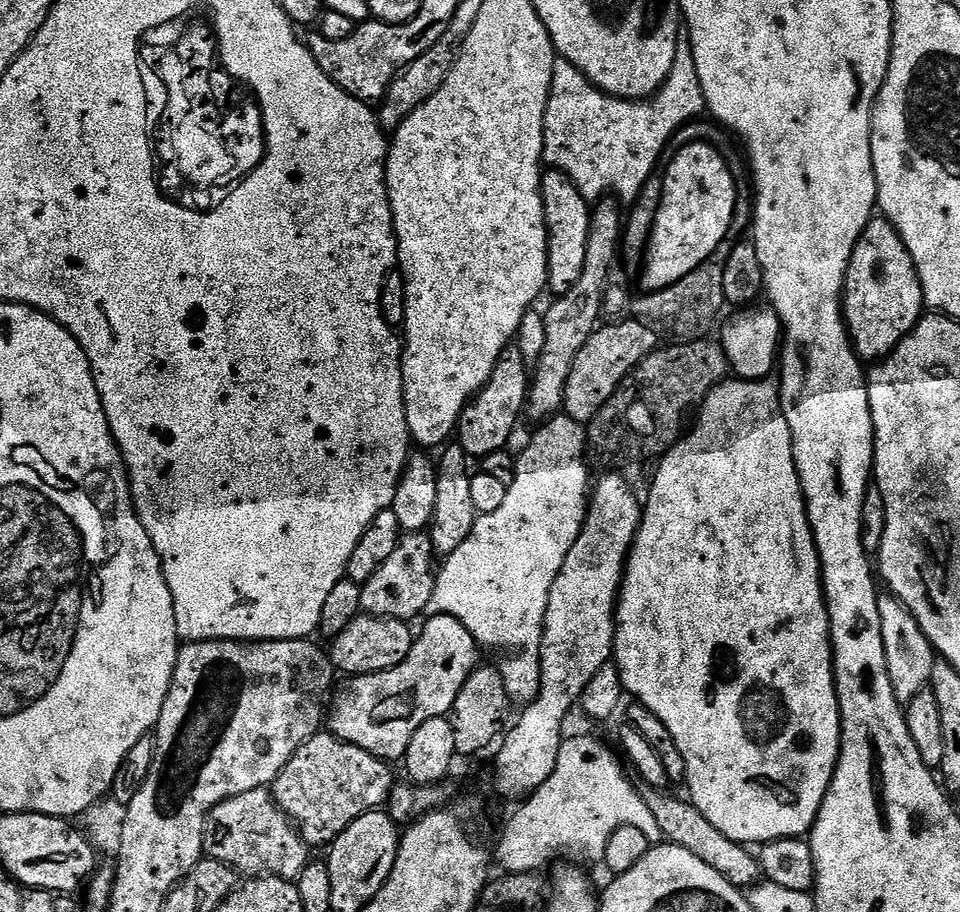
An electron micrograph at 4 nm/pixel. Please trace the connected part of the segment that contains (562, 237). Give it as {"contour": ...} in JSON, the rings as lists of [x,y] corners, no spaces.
{"contour":[[[548,168],[540,177],[540,193],[542,194],[542,206],[544,207],[544,225],[548,231],[548,288],[556,296],[565,296],[582,278],[582,266],[586,266],[586,238],[590,238],[590,222],[592,221],[592,208],[590,202],[556,168]]]}

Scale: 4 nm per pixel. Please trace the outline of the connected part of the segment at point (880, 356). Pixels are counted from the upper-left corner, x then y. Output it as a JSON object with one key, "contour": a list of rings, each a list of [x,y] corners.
{"contour":[[[869,220],[858,238],[844,275],[842,311],[849,341],[864,362],[883,361],[925,315],[924,291],[918,270],[910,258],[910,250],[906,250],[898,230],[894,230],[889,220]]]}

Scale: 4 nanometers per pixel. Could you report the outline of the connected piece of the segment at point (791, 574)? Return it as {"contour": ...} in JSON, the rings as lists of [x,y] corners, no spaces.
{"contour":[[[725,378],[713,388],[698,409],[700,421],[692,433],[685,435],[673,446],[666,455],[660,457],[655,465],[656,473],[652,476],[652,485],[648,488],[648,501],[642,504],[640,528],[636,531],[636,537],[632,548],[628,551],[628,563],[624,566],[624,581],[620,583],[620,599],[616,606],[616,643],[614,645],[614,663],[620,672],[620,681],[625,693],[635,703],[642,705],[650,714],[654,714],[670,730],[670,738],[682,750],[682,758],[686,762],[686,785],[692,791],[691,803],[696,805],[726,838],[745,846],[763,846],[775,840],[794,840],[804,838],[812,831],[812,824],[818,818],[818,810],[826,798],[826,790],[832,781],[832,775],[836,772],[836,763],[840,757],[840,707],[836,697],[836,675],[832,673],[832,633],[828,626],[828,607],[824,605],[824,585],[820,578],[820,555],[816,549],[816,539],[812,536],[812,527],[808,524],[808,506],[804,502],[804,491],[798,478],[798,470],[794,462],[794,450],[792,449],[792,431],[784,417],[784,411],[780,405],[779,387],[771,379],[744,380],[739,378]]]}

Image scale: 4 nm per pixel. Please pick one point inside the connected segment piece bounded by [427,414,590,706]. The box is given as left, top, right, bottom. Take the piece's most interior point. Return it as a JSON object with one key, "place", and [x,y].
{"place":[498,583]}

